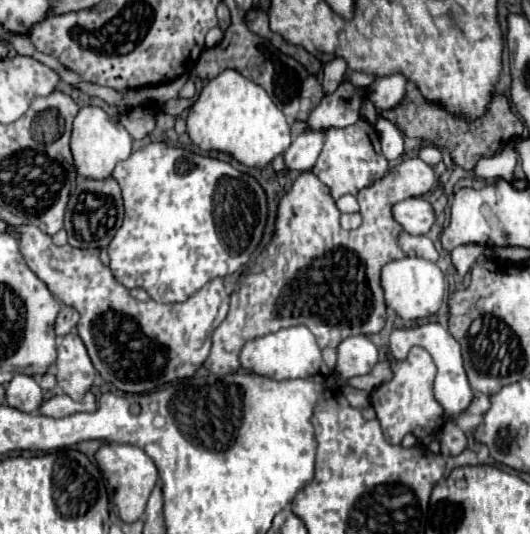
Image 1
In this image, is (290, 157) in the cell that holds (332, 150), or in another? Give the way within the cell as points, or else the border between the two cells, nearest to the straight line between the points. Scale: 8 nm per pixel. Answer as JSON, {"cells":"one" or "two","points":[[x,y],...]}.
{"cells":"two","points":[[312,170],[312,168],[315,166],[315,163],[317,162],[317,159],[319,158],[319,155],[321,154],[324,142],[326,142],[326,130]]}

